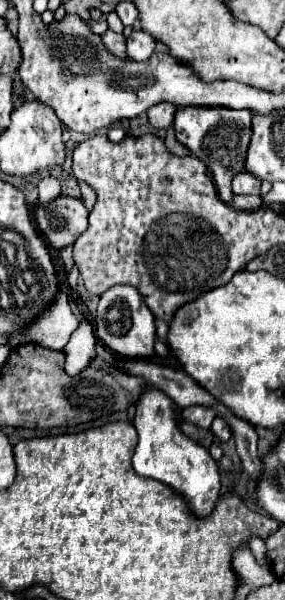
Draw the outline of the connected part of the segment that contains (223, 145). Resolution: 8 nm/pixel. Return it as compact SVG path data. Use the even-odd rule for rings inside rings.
M187 106L175 112L175 122L173 122L175 138L183 146L187 146L193 156L197 156L205 166L211 170L219 196L223 202L229 202L233 198L229 178L243 170L249 138L251 138L251 114L249 110L205 110L205 108L195 108Z

